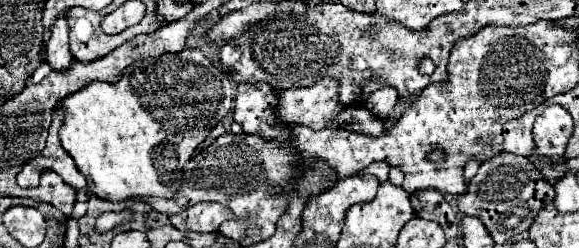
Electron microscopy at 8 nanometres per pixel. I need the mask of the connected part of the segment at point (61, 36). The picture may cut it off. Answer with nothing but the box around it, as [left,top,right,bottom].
[46,16,74,72]

